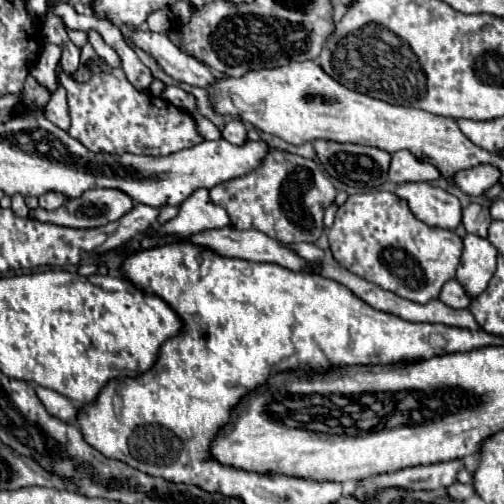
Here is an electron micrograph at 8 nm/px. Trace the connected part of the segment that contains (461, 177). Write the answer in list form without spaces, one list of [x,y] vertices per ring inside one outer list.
[[[489,163],[477,165],[477,167],[467,169],[467,171],[459,171],[455,175],[455,183],[467,195],[481,195],[487,189],[491,189],[493,185],[497,185],[499,179],[501,179],[501,171]]]

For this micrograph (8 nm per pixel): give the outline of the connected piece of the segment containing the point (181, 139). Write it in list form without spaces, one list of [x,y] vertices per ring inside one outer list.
[[[97,71],[91,75],[89,81],[77,83],[73,79],[67,79],[63,75],[63,85],[67,89],[67,103],[69,103],[69,117],[71,117],[71,127],[69,135],[79,139],[89,151],[105,151],[113,155],[123,155],[123,153],[145,153],[145,155],[171,155],[175,151],[181,151],[185,147],[193,147],[195,143],[203,141],[199,133],[195,131],[195,119],[191,113],[177,109],[175,105],[155,97],[147,95],[143,91],[137,91],[123,75],[115,75],[113,71]]]

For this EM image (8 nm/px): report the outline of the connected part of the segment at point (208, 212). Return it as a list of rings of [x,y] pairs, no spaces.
[[[199,189],[181,203],[177,217],[161,225],[157,233],[187,237],[205,229],[219,229],[227,225],[229,225],[227,211],[223,207],[213,205],[207,189]]]

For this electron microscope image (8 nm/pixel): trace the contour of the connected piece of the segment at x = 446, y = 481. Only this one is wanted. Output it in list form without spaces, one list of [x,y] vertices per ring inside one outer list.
[[[461,459],[433,463],[433,465],[417,465],[405,467],[393,473],[375,475],[371,479],[363,479],[357,487],[357,499],[363,501],[365,495],[377,491],[379,487],[407,487],[407,489],[445,489],[457,483],[457,473],[463,469]]]

